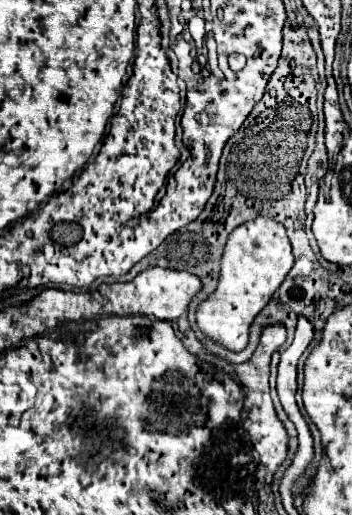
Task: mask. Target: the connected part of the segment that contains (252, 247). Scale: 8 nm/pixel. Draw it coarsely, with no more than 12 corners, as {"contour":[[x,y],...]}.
{"contour":[[258,216],[226,242],[198,328],[228,350],[268,304],[294,256]]}

